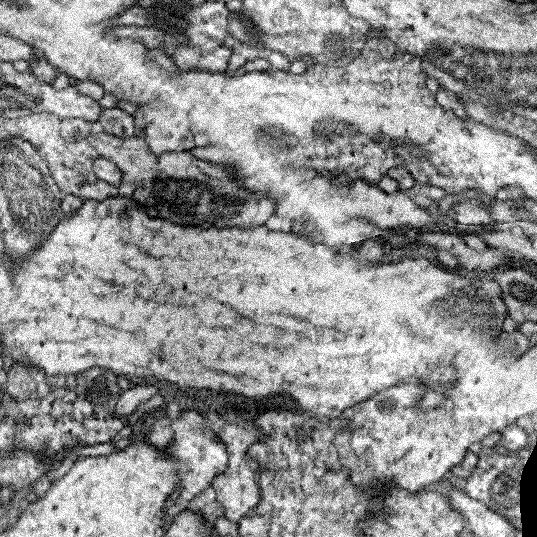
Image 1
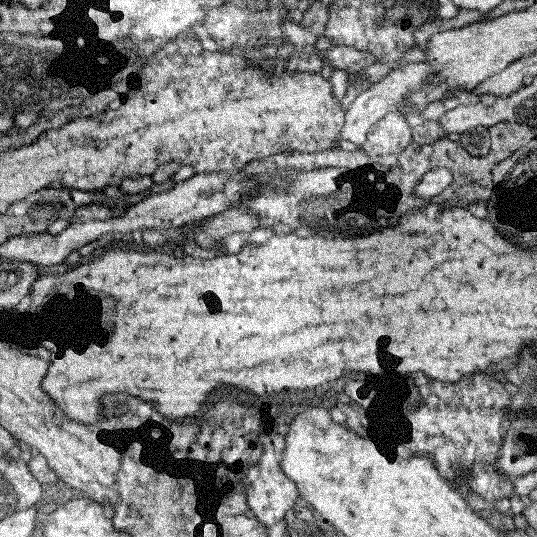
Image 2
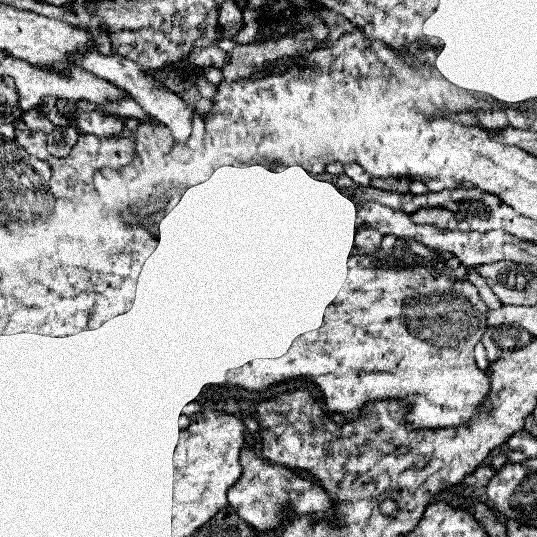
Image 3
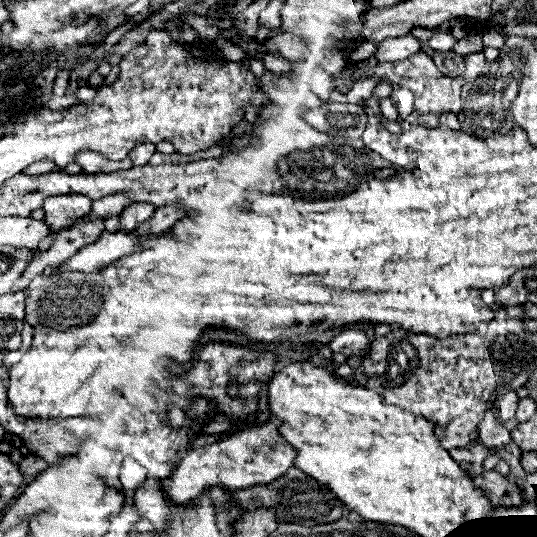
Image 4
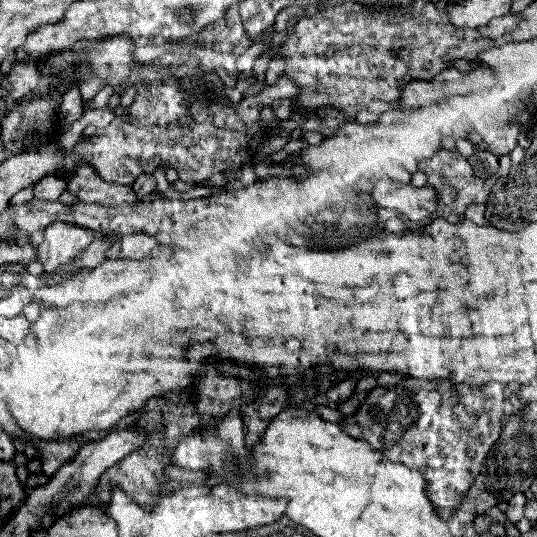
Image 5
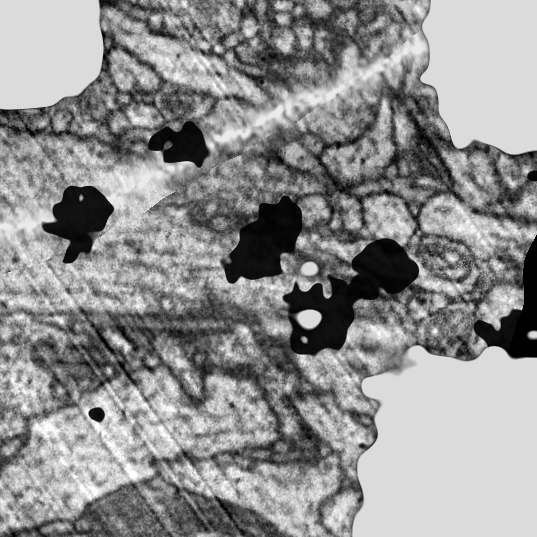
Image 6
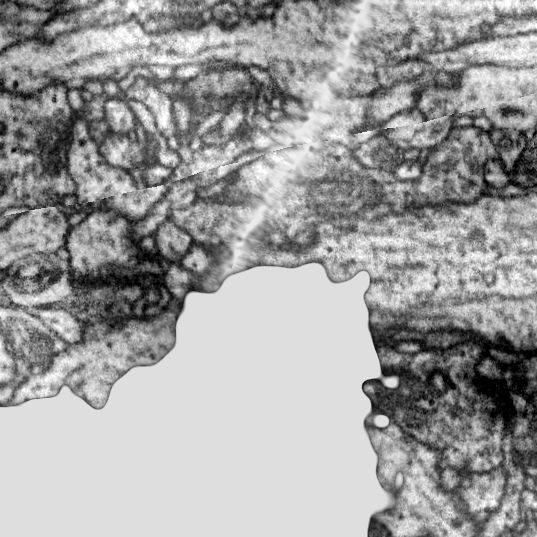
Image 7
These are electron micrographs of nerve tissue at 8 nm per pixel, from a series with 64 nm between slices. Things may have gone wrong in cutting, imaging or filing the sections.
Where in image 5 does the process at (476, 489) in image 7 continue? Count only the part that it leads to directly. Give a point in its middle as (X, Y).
(515, 461)

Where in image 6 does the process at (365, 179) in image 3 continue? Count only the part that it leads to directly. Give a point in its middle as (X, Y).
(313, 144)

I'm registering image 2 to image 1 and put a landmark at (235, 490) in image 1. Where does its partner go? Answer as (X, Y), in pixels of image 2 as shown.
(271, 494)

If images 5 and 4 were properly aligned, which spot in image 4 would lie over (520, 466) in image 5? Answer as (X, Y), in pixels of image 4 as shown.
(508, 366)

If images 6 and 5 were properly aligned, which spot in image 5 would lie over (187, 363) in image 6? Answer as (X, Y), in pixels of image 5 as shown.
(266, 401)

